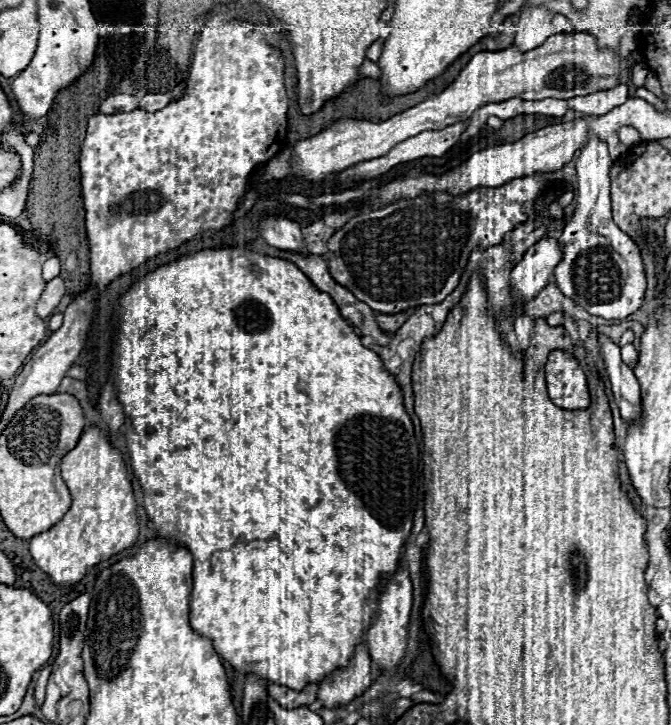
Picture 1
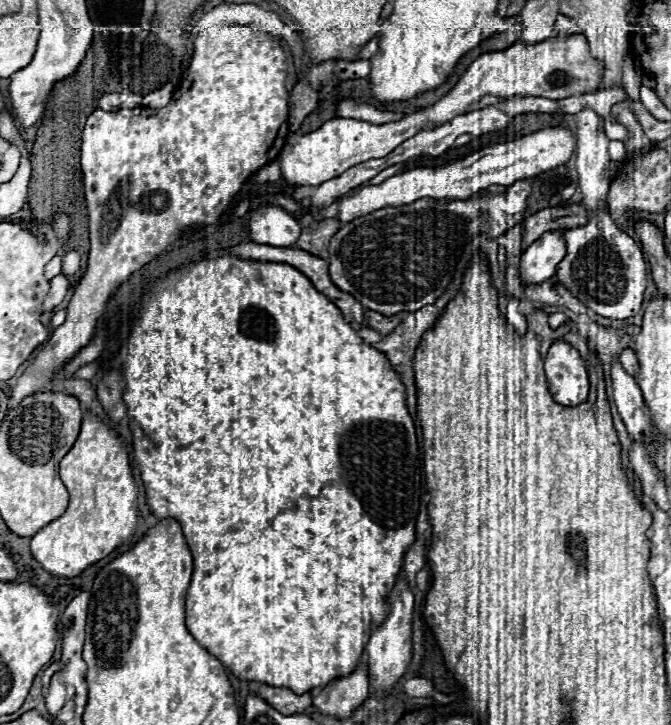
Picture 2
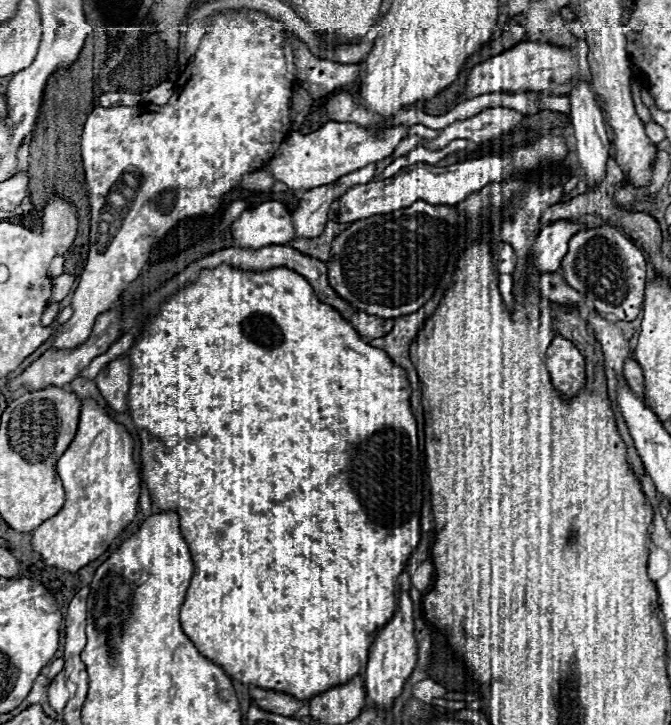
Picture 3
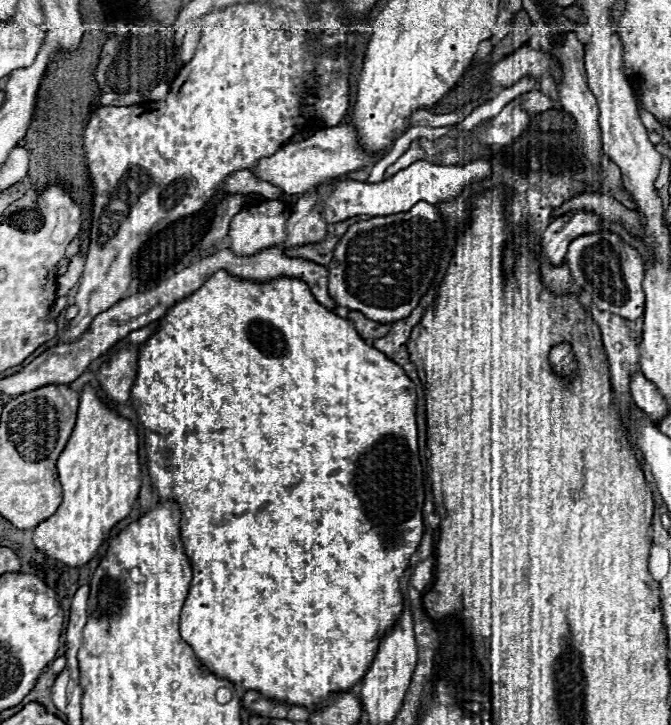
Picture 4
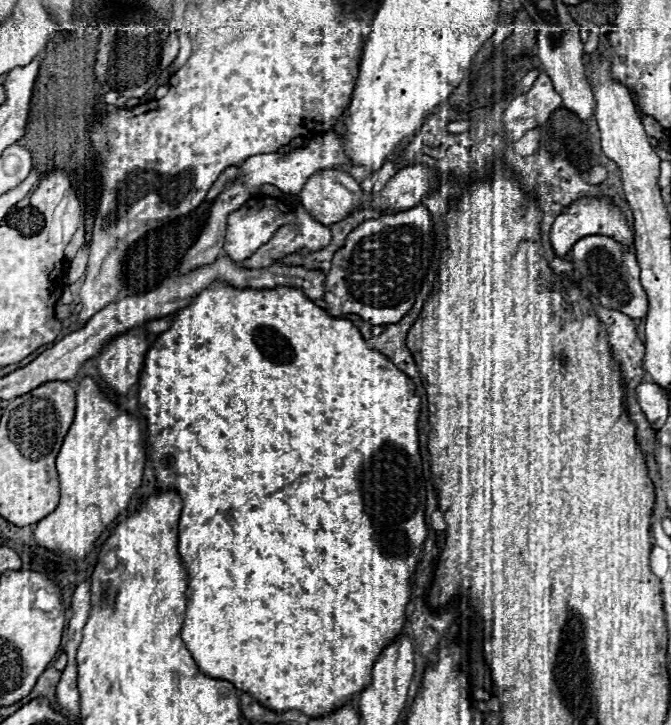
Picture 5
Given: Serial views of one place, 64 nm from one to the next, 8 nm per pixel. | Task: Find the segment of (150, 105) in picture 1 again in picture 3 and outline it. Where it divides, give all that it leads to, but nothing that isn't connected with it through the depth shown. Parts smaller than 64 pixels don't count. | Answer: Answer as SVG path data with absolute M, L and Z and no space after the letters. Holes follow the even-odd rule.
M164 82L164 84L156 86L156 88L152 88L152 90L148 92L146 100L148 100L148 102L152 102L152 104L162 106L162 104L166 104L166 102L168 102L170 94L172 94L172 84L170 84L170 82Z

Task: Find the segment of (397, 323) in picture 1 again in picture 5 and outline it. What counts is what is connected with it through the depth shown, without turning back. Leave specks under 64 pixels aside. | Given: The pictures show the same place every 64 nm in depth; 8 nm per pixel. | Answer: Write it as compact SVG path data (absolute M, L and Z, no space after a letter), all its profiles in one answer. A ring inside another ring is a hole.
M348 314L346 318L354 322L354 326L362 332L362 336L364 336L366 340L370 340L370 338L374 338L374 336L380 336L380 334L384 332L384 326L374 326L374 324L368 324L368 322L364 322L358 314Z

